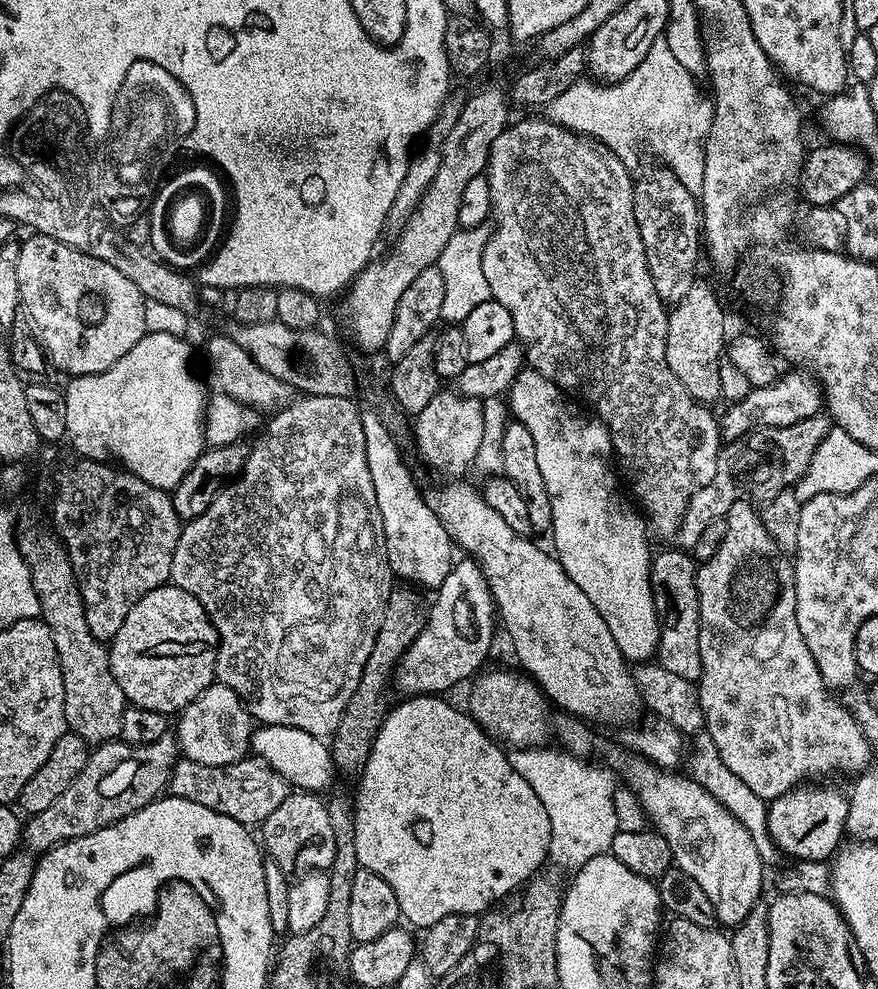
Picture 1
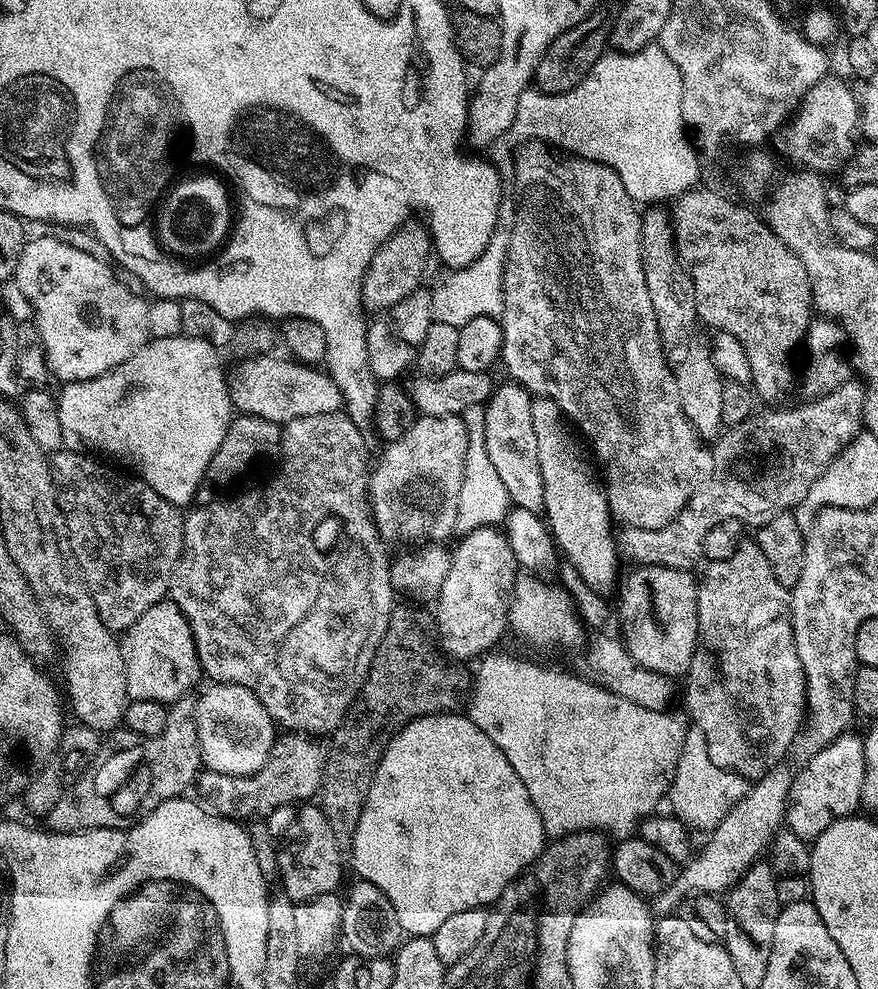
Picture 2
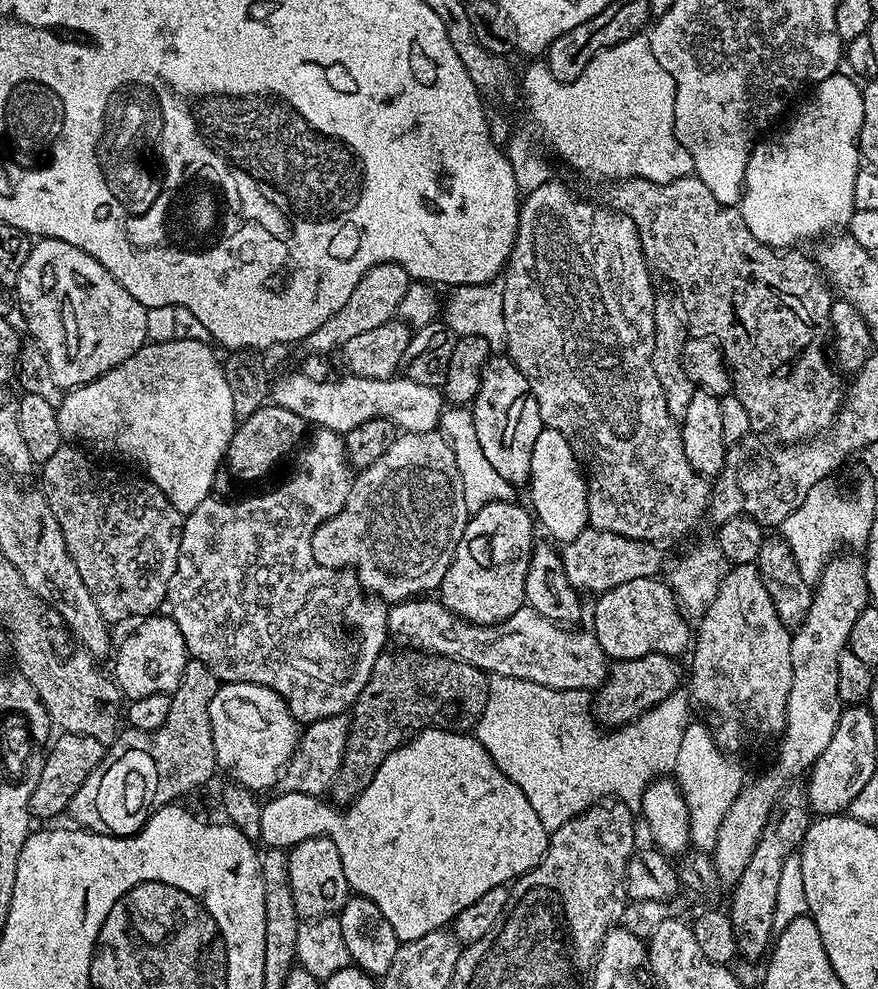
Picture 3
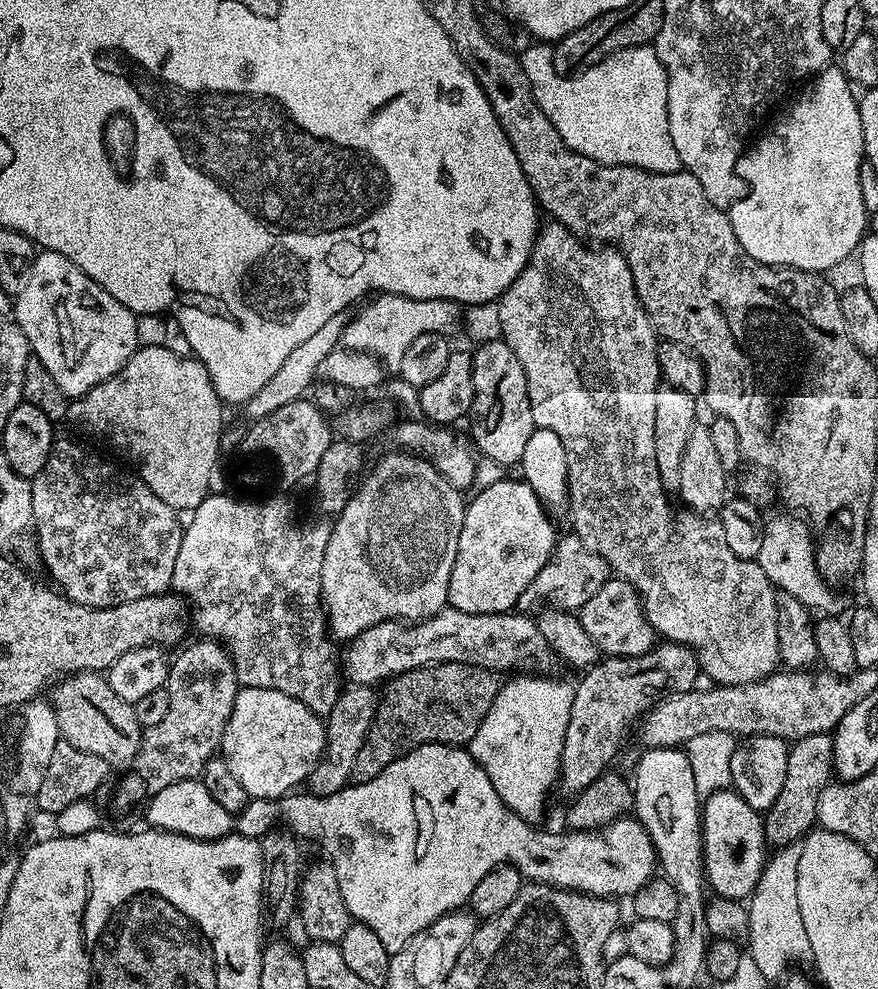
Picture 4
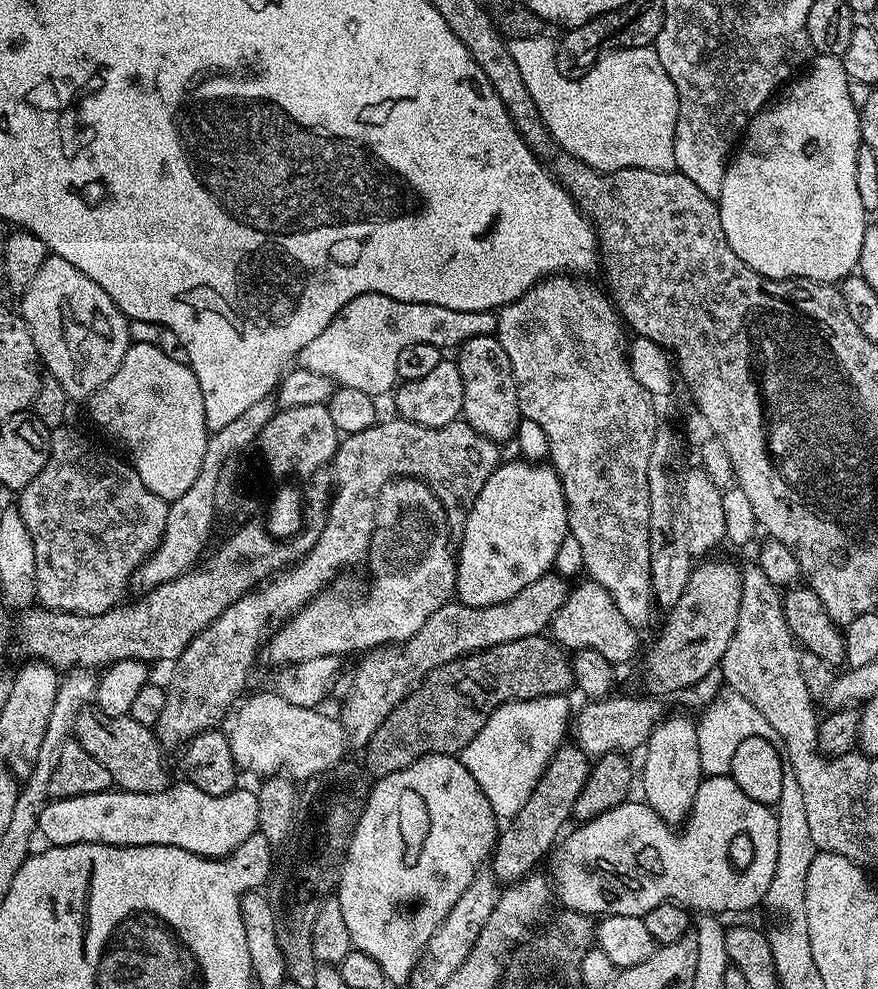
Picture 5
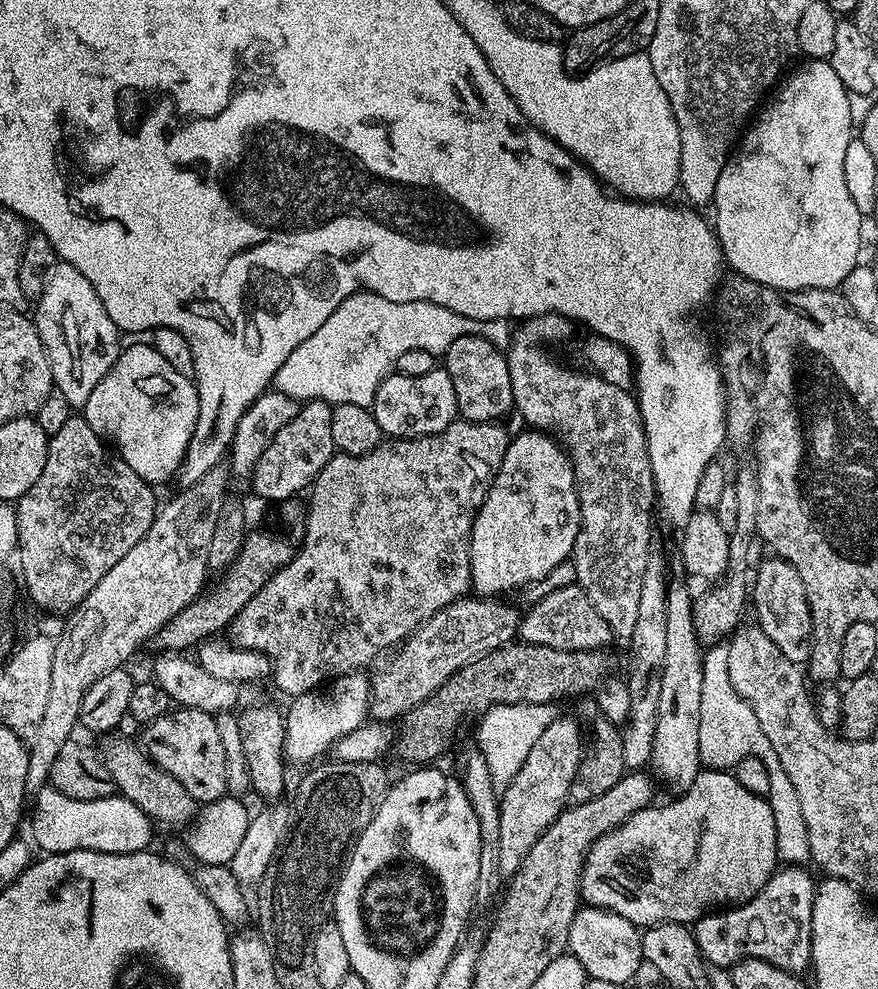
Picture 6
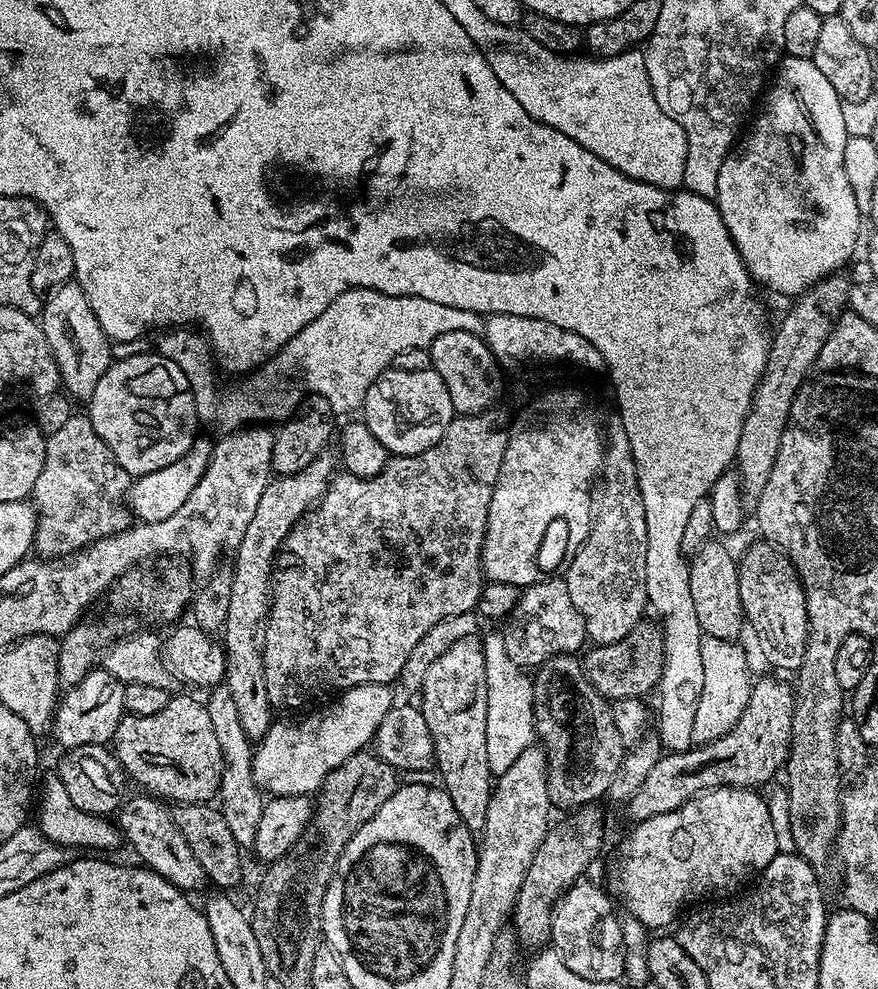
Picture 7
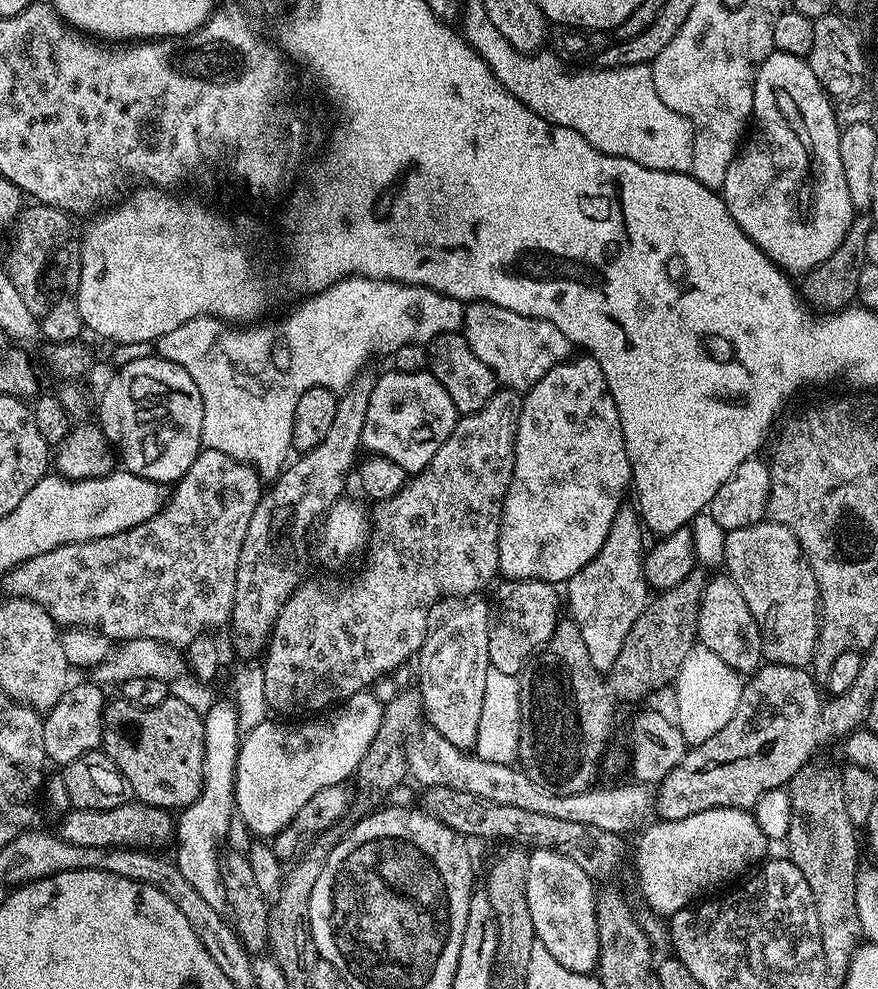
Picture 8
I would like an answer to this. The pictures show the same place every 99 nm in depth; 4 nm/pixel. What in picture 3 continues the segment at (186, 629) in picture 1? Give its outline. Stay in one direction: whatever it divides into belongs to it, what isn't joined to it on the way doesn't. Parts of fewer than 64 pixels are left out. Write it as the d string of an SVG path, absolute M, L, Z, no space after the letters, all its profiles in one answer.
M153 614L143 617L136 629L115 649L116 687L128 700L146 698L146 694L171 694L182 682L188 661L188 647L171 615Z

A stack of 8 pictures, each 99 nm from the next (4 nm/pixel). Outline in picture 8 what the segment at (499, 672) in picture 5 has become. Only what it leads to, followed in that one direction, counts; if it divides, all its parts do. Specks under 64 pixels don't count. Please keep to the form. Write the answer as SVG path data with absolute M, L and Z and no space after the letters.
M700 570L692 572L678 586L649 599L642 614L638 614L630 634L626 634L626 642L622 642L622 650L618 650L618 658L614 658L614 666L606 674L608 691L617 701L638 700L675 681L686 654L698 642L698 610L706 583L703 574Z

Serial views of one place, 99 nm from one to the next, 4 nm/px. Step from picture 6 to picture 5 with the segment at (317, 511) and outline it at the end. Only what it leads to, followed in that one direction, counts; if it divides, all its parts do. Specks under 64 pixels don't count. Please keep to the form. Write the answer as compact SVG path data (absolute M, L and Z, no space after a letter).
M391 418L381 419L369 429L360 430L358 433L345 435L338 447L336 455L332 458L330 475L334 485L332 499L328 501L328 517L326 528L322 530L322 538L314 542L314 550L310 550L295 565L277 575L263 586L248 592L238 602L231 604L226 611L218 614L206 630L202 630L192 641L186 650L174 662L176 668L172 672L172 681L167 681L168 697L166 698L166 710L162 710L162 718L158 718L155 726L156 739L165 749L179 749L181 746L199 736L202 732L211 732L221 727L224 715L233 711L234 705L241 699L240 691L248 680L248 667L256 660L256 651L261 651L266 637L269 635L268 624L287 622L329 587L328 584L343 568L352 568L355 564L363 565L368 559L368 547L372 541L372 531L376 525L376 500L380 491L397 478L411 478L423 480L444 507L444 515L448 517L449 525L460 526L464 518L472 508L474 498L486 486L486 478L494 474L494 470L501 463L502 457L498 449L497 441L478 434L464 421L457 418L446 426L431 428L430 426L418 426L409 420Z

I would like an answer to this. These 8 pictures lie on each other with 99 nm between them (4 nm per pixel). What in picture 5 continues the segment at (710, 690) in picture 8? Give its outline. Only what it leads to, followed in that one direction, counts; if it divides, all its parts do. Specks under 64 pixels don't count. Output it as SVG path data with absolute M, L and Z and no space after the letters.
M731 690L723 691L709 702L708 709L698 716L696 725L700 771L705 777L729 775L734 750L746 738L761 736L773 742L778 741L778 730L774 730L774 726L770 726L770 722L766 722L766 718L753 704L746 702L746 698L742 698L742 694Z

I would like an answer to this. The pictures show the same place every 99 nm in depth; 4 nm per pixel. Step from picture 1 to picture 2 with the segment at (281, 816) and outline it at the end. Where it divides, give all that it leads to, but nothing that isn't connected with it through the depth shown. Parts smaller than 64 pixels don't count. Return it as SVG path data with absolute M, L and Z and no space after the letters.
M312 802L305 803L300 810L292 820L288 837L282 840L278 848L278 880L284 883L283 895L289 896L293 902L313 900L318 898L318 894L336 892L344 876L344 868L346 872L345 861L344 864L340 861L342 853L334 838L334 830L330 830L330 822L326 822L326 814Z

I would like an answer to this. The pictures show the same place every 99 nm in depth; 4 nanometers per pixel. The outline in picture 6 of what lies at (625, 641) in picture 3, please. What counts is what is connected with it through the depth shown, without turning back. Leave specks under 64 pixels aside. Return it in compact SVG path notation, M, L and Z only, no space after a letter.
M575 582L564 584L553 592L548 592L529 612L525 611L520 618L519 639L526 644L550 646L554 650L571 652L595 652L607 649L608 643L614 640L610 626L594 610L590 598Z

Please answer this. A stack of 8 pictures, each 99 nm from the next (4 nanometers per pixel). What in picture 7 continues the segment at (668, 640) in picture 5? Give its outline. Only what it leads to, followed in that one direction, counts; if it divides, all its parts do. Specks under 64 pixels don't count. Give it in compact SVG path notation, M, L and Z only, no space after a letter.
M840 272L832 273L814 287L805 289L795 297L778 332L773 333L767 365L760 377L759 386L752 396L751 409L747 418L743 420L734 461L739 474L742 504L746 512L754 512L761 500L780 452L782 434L788 425L790 407L798 390L809 379L812 366L817 365L822 346L825 345L825 340L832 330L834 317L847 305L848 296L849 277Z

